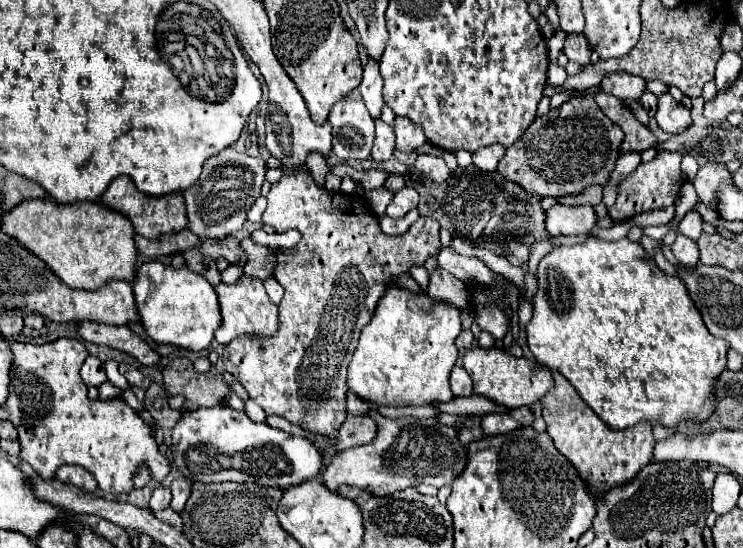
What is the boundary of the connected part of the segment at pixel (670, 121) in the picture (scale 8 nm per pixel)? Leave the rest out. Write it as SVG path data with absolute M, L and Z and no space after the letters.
M664 94L658 98L658 112L656 112L656 120L658 126L664 132L670 134L680 134L686 128L690 128L692 118L690 118L690 110L686 110L680 102L676 102L670 94Z

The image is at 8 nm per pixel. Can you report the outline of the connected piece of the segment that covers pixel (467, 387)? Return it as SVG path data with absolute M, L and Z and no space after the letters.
M454 366L450 374L450 388L454 396L470 396L472 394L472 378L462 366Z

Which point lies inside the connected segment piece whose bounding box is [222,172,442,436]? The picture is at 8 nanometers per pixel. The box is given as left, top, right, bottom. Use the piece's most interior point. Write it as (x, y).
(334, 277)

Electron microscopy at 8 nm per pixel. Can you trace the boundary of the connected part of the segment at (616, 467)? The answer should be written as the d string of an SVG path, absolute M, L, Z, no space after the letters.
M554 372L554 382L554 388L542 398L546 434L552 438L558 452L562 452L572 462L578 476L586 480L590 492L598 494L598 500L602 500L606 492L610 492L610 488L634 480L636 472L652 462L652 426L648 422L638 422L636 426L626 428L622 432L612 430L584 404L574 386L562 376L558 376L558 372Z

